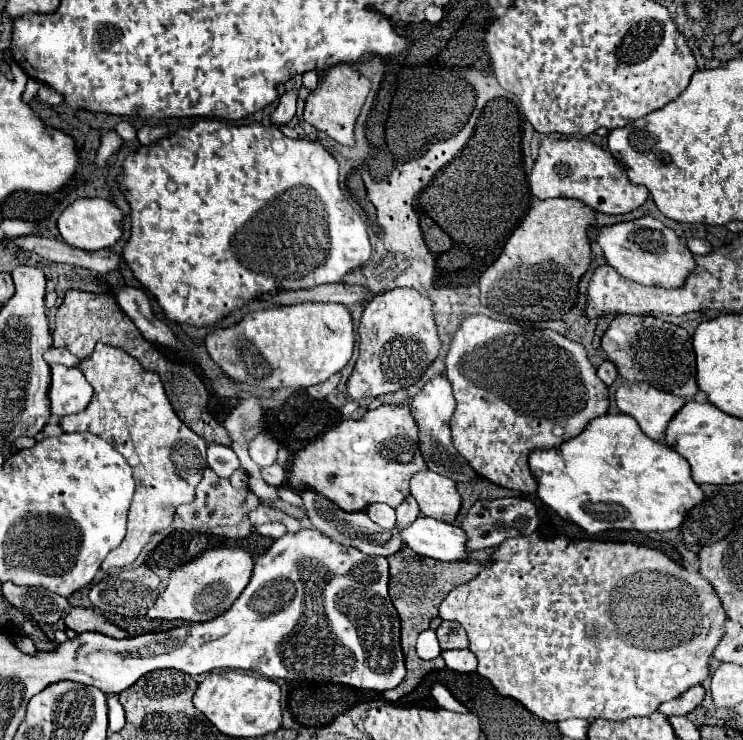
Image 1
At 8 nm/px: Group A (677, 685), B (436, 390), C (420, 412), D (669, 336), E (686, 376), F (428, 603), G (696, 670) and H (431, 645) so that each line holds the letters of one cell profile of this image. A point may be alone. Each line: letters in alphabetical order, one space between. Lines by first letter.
A G
B C
D E
F
H

